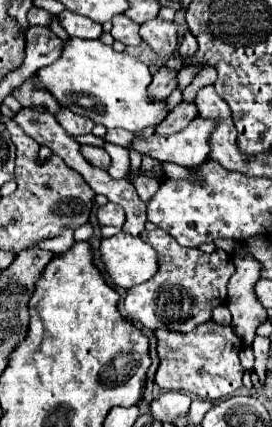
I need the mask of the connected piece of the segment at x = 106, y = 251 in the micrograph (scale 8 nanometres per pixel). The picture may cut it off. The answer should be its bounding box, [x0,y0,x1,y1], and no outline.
[99,233,157,289]

